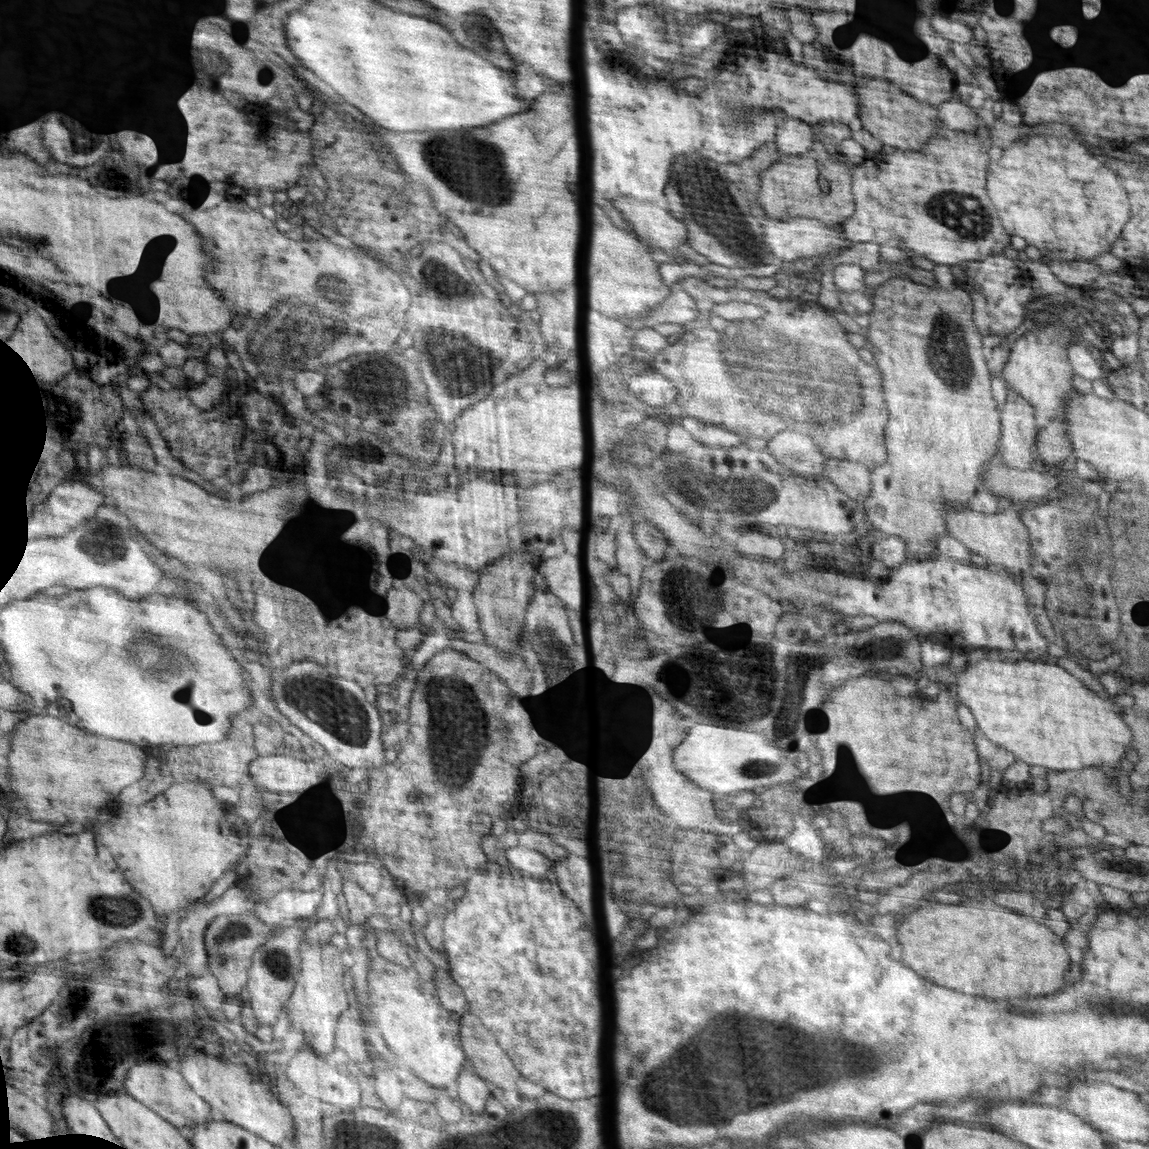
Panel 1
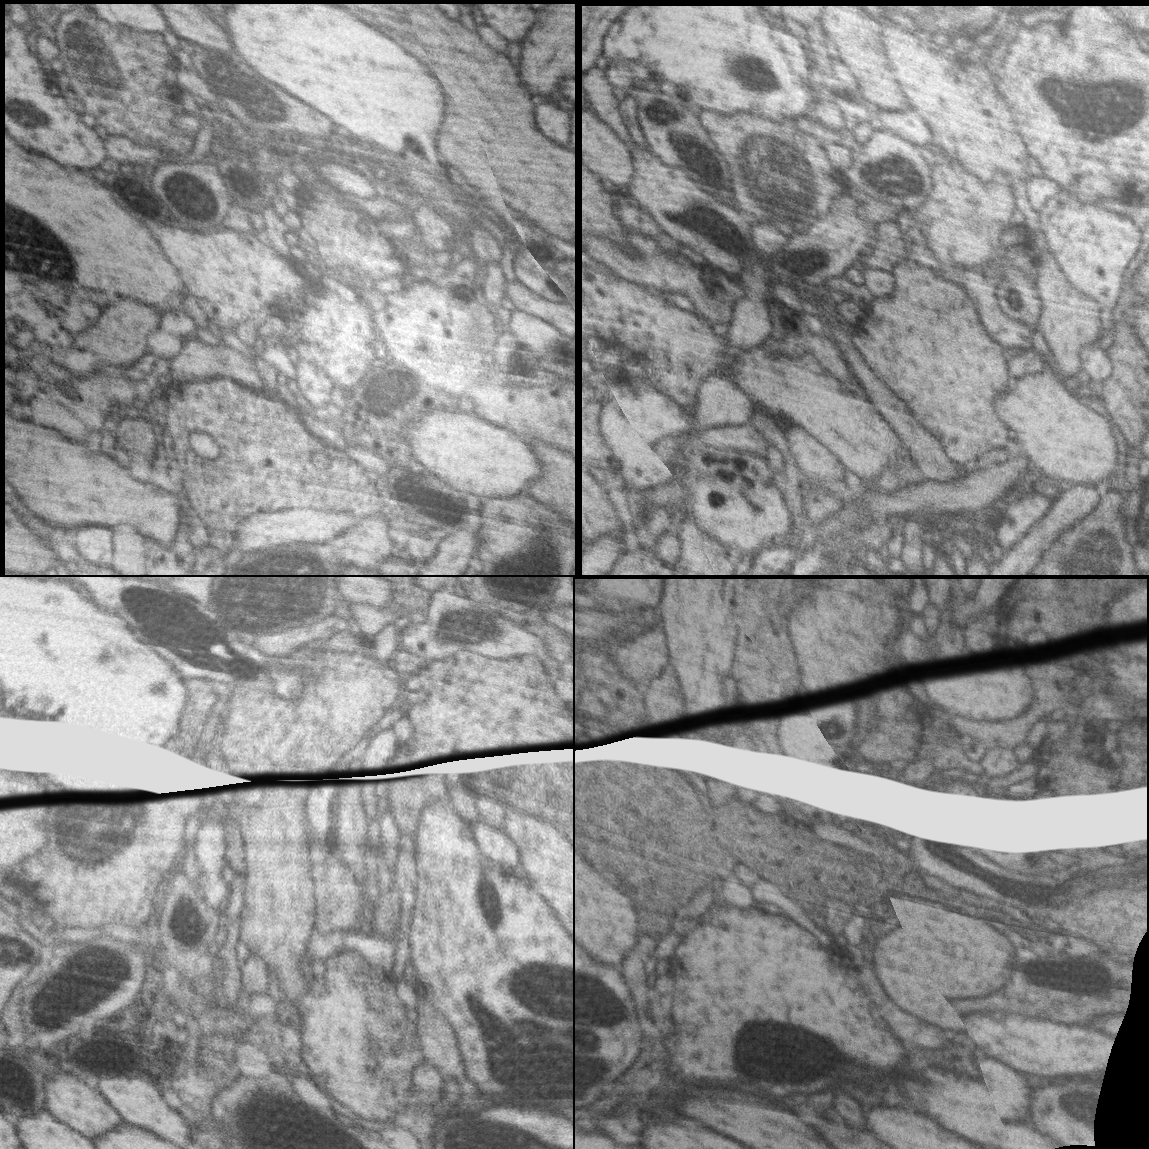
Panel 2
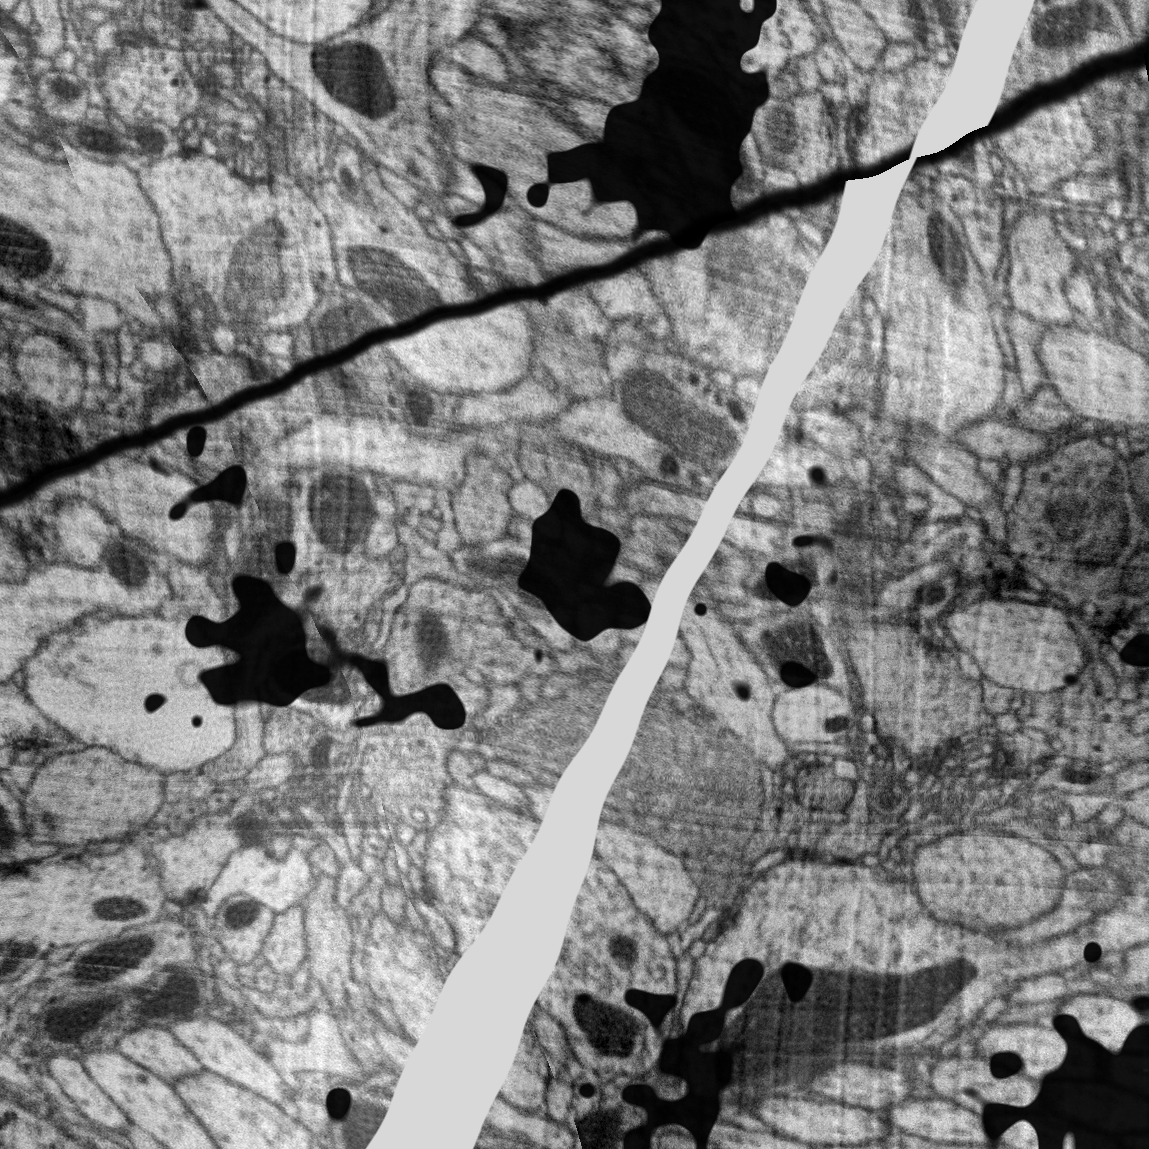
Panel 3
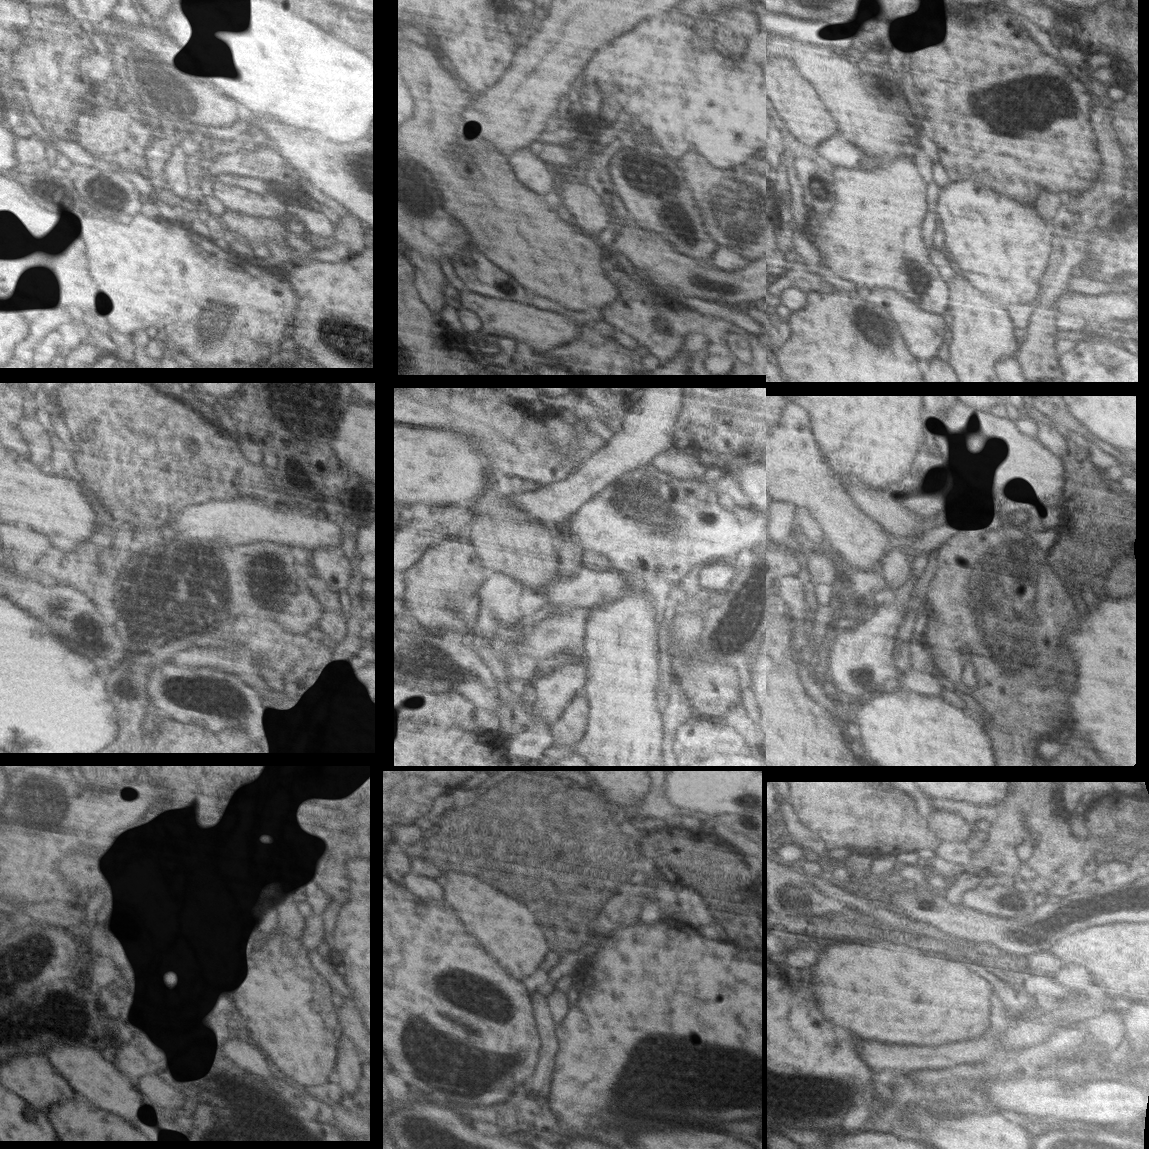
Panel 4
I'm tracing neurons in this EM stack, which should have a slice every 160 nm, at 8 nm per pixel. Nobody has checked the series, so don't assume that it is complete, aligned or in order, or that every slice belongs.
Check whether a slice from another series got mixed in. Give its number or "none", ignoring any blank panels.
none

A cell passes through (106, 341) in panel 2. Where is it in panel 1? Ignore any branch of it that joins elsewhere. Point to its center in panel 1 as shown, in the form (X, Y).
(36, 348)

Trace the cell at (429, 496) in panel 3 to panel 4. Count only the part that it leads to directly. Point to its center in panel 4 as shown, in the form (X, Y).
(331, 564)

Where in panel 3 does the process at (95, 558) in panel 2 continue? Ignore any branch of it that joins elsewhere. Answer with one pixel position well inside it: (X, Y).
(83, 531)

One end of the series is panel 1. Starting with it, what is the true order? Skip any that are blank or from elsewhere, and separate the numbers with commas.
1, 3, 4, 2

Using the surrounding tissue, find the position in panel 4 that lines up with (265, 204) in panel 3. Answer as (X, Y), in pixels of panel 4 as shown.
(241, 272)

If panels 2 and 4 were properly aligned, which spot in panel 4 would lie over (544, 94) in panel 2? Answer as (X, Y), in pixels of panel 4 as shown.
(514, 134)

